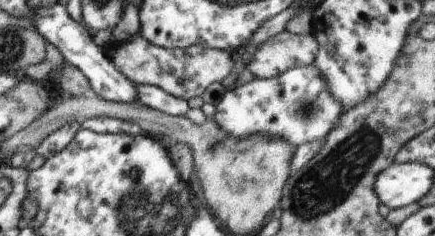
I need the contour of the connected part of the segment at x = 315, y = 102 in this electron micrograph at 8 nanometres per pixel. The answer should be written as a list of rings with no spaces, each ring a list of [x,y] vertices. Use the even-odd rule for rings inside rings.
[[[312,65],[294,67],[272,78],[255,78],[234,90],[227,90],[215,107],[216,113],[212,119],[228,136],[242,140],[252,134],[270,134],[271,138],[286,140],[288,144],[294,146],[294,149],[306,142],[325,140],[343,114],[342,104],[334,100],[330,90],[326,90],[326,78],[322,78],[318,68]]]

